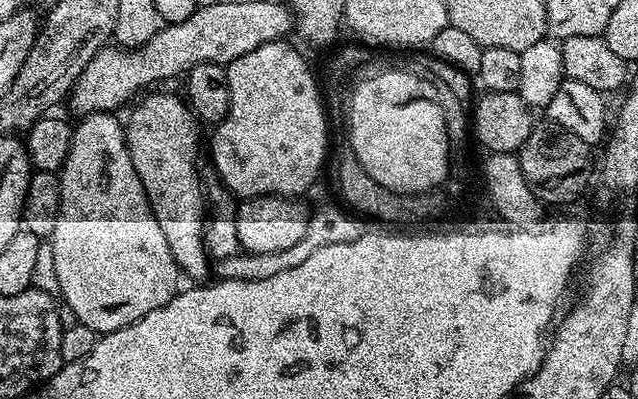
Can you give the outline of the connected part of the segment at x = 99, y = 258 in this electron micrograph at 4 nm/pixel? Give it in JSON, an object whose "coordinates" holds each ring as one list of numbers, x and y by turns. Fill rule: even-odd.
{"coordinates":[[102,111,78,120,71,133,71,148,63,162,59,184,61,205,59,220,49,237,53,261,57,268,57,282,61,285,61,299,73,309,75,322,89,325,96,333,125,329,145,313,161,309,180,290,181,272,173,261,169,241,157,225,157,217,147,204,147,194,133,169,127,148,127,133,120,116]]}

